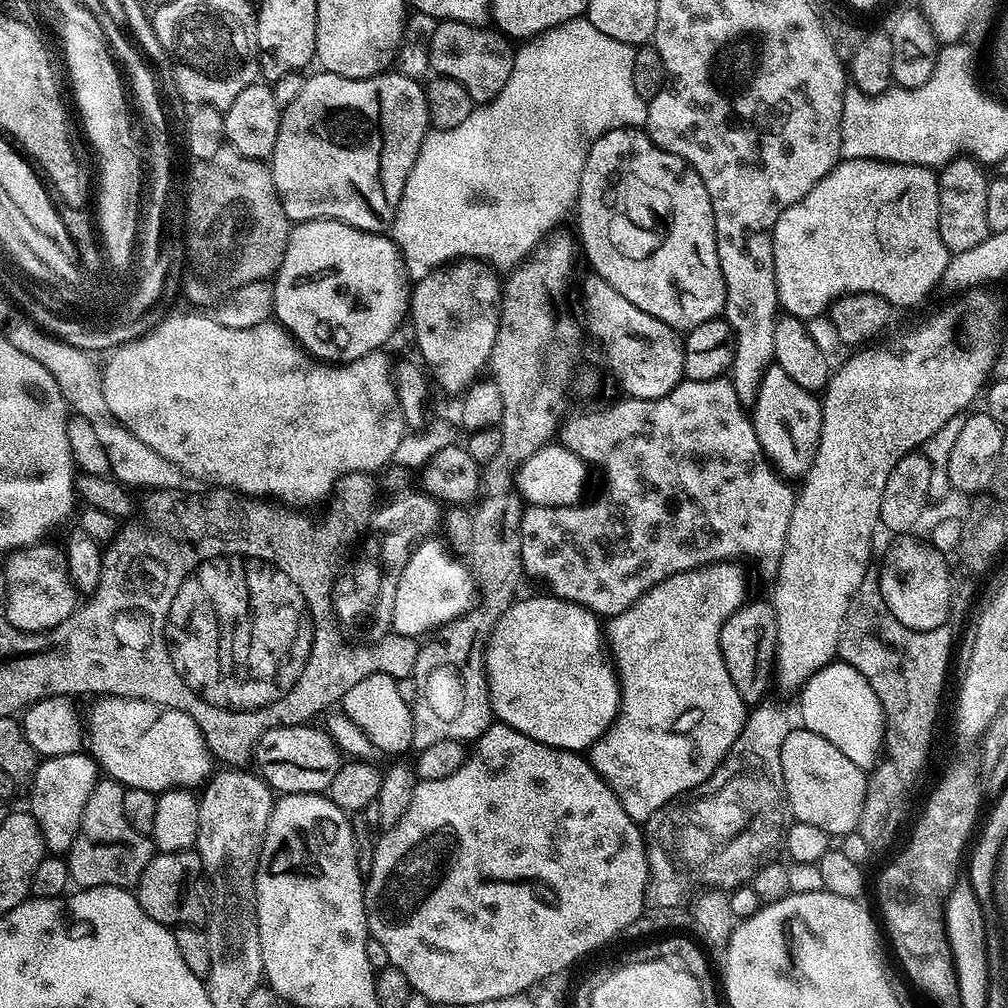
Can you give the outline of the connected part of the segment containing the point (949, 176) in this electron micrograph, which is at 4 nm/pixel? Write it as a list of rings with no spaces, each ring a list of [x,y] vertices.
[[[964,154],[949,160],[939,169],[938,230],[949,253],[970,250],[990,234],[986,222],[986,190],[989,177],[984,176],[983,171],[985,172],[985,169],[975,159]]]

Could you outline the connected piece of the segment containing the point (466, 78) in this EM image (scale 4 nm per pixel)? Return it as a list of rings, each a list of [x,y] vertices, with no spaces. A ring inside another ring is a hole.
[[[441,20],[434,30],[434,38],[430,40],[430,62],[431,71],[437,77],[461,83],[473,103],[479,106],[491,104],[502,86],[506,86],[506,78],[510,78],[514,66],[514,48],[509,37],[491,27]]]

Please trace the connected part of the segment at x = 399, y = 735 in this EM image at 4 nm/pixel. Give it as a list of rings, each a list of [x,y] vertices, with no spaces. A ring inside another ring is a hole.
[[[370,674],[370,678],[362,678],[355,686],[346,690],[342,701],[343,715],[348,716],[370,738],[373,749],[377,753],[389,752],[396,756],[407,748],[413,747],[414,726],[412,721],[413,705],[400,693],[401,685],[390,674]]]

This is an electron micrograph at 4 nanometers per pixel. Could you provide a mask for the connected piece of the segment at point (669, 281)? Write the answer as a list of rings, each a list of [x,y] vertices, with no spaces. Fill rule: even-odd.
[[[619,128],[610,130],[598,138],[598,142],[588,145],[586,154],[586,166],[582,166],[582,182],[580,183],[580,196],[576,200],[574,209],[574,221],[580,231],[580,244],[584,247],[584,256],[592,263],[591,271],[601,276],[618,294],[626,298],[626,302],[634,302],[638,310],[646,310],[654,318],[666,322],[671,328],[687,330],[694,326],[702,326],[702,322],[710,322],[717,319],[724,311],[726,302],[726,286],[722,278],[722,270],[718,266],[718,246],[716,245],[716,227],[714,226],[714,210],[710,202],[710,194],[706,194],[706,186],[702,178],[693,170],[687,162],[678,154],[667,152],[659,148],[647,131],[639,128]]]

